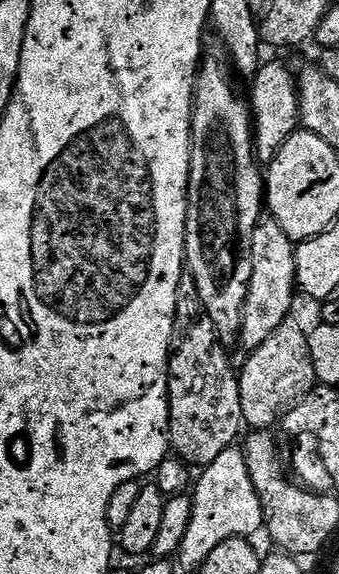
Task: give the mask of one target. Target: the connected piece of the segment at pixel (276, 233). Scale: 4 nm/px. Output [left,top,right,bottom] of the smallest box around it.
[239,215,298,354]

